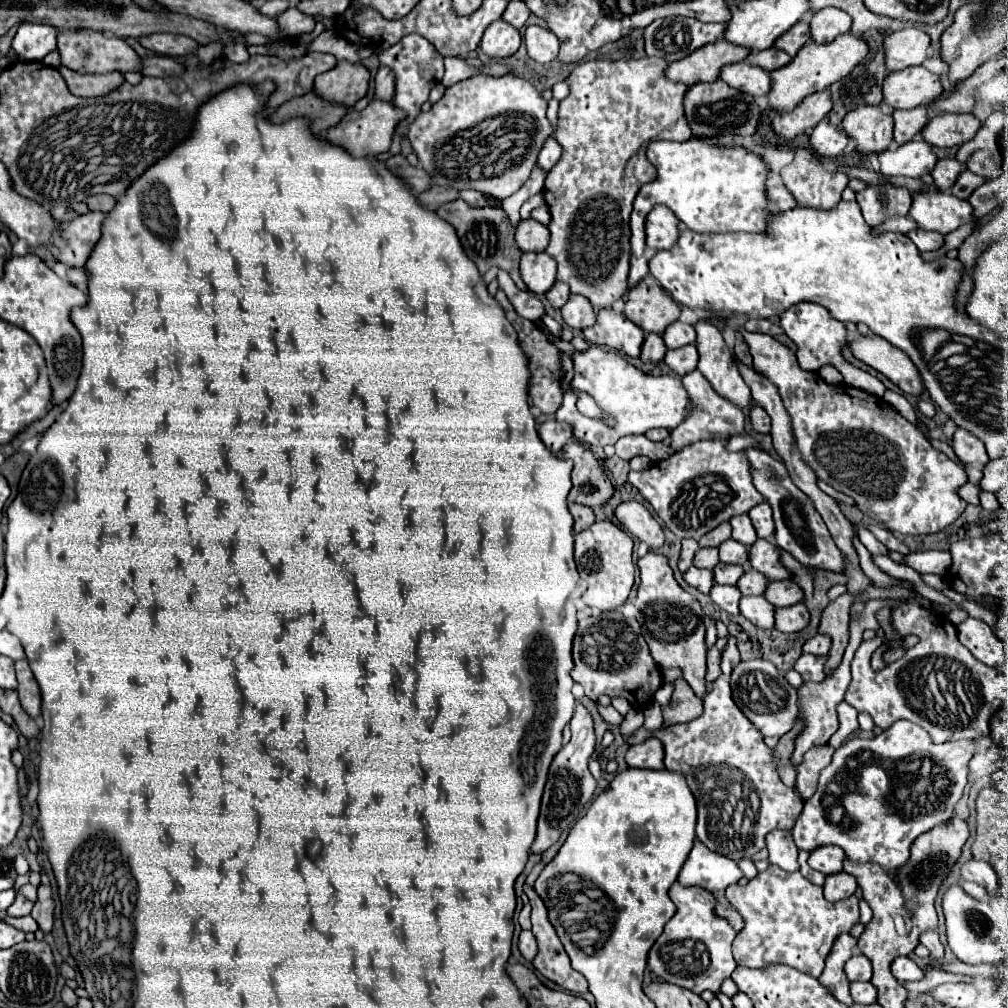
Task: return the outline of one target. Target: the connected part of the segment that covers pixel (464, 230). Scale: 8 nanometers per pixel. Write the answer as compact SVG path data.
M457 197L455 201L449 201L445 205L439 205L435 209L435 213L445 219L447 223L451 223L457 231L457 237L463 245L463 251L467 253L467 257L477 265L479 273L485 275L491 267L503 269L511 275L511 279L515 281L515 285L523 291L527 291L525 283L519 277L519 259L521 259L521 251L513 241L513 233L515 229L507 223L507 217L503 213L501 207L483 207L483 209L475 209L471 205L467 205L461 197Z

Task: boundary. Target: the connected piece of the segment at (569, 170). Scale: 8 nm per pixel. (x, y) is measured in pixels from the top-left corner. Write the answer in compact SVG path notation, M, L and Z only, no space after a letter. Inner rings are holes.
M643 57L643 59L631 59L631 61L605 61L605 59L595 59L595 61L587 61L577 65L569 77L565 79L565 83L569 85L569 95L559 103L559 125L557 125L557 141L563 147L563 155L557 161L557 165L547 173L545 179L545 203L549 205L549 213L551 213L551 221L549 221L549 231L551 231L551 241L549 247L545 249L547 255L551 255L557 261L557 281L563 281L571 287L571 293L579 293L583 297L587 297L591 301L593 307L611 307L615 301L623 299L623 295L629 291L629 215L633 209L633 199L639 191L639 187L647 181L653 181L655 177L655 167L651 167L651 163L645 157L645 149L653 139L669 139L669 141L677 141L677 137L681 137L681 141L691 139L691 129L685 121L685 113L683 113L683 93L687 91L685 85L681 83L673 83L669 79L663 77L663 71L667 67L667 61L661 57Z

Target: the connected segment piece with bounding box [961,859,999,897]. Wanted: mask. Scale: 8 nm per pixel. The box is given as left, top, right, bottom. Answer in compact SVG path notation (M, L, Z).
M977 859L967 861L967 863L961 867L961 877L963 877L965 881L975 881L975 883L979 883L981 887L987 889L987 893L989 893L991 897L997 895L997 889L999 889L997 875L995 875L995 871L993 871L985 861L977 861Z

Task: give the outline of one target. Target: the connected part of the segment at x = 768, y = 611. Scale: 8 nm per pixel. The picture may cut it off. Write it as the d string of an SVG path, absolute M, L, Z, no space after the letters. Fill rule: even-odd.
M741 597L739 609L741 609L741 615L745 619L749 619L753 625L757 625L761 629L773 627L775 607L765 597Z

